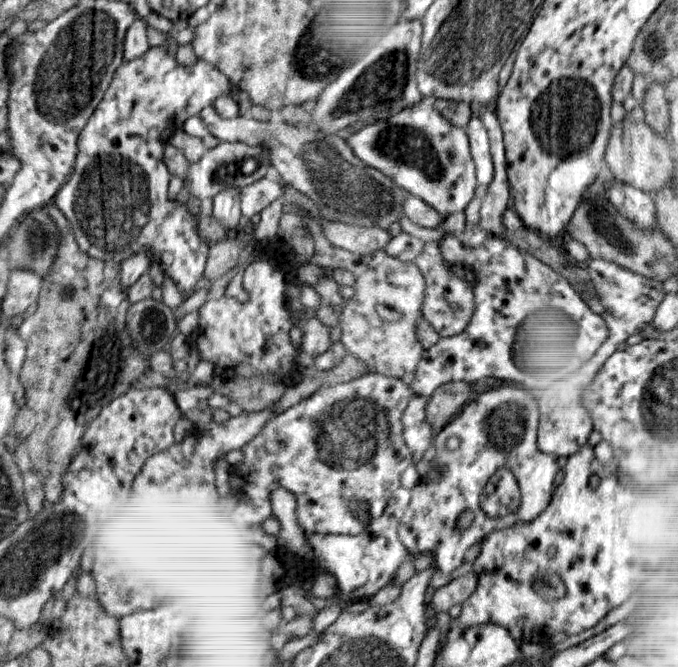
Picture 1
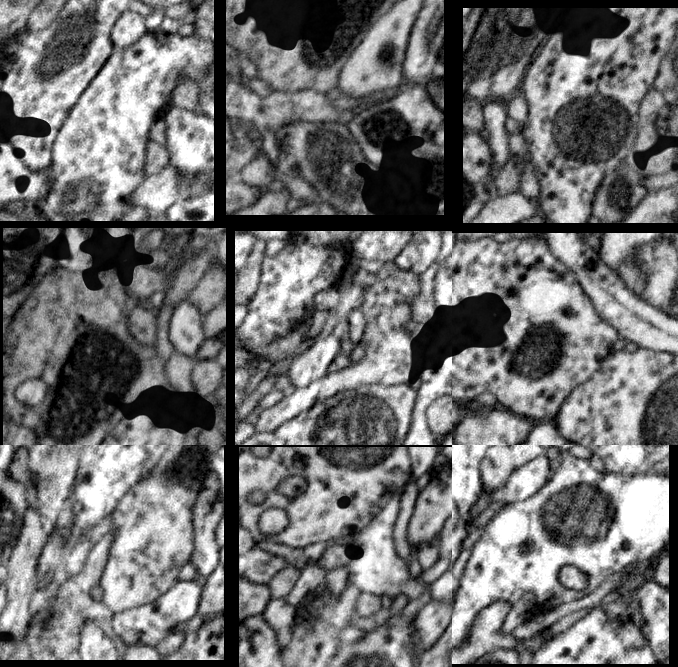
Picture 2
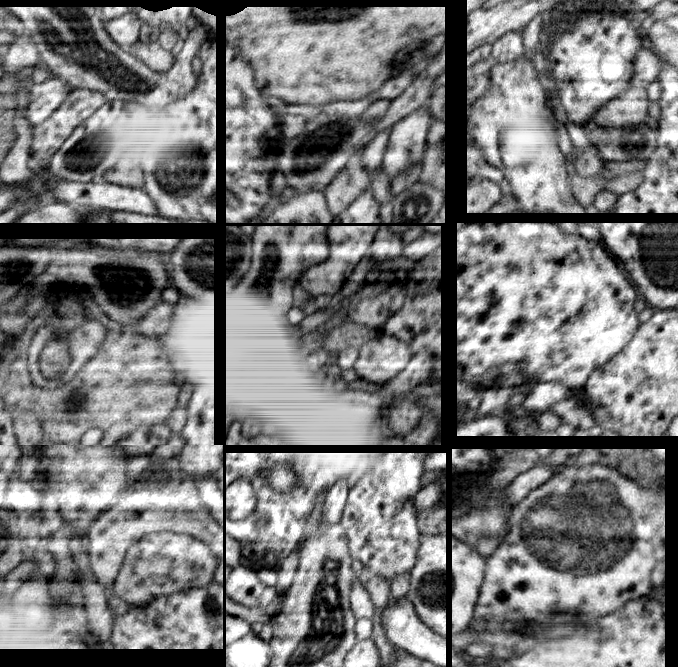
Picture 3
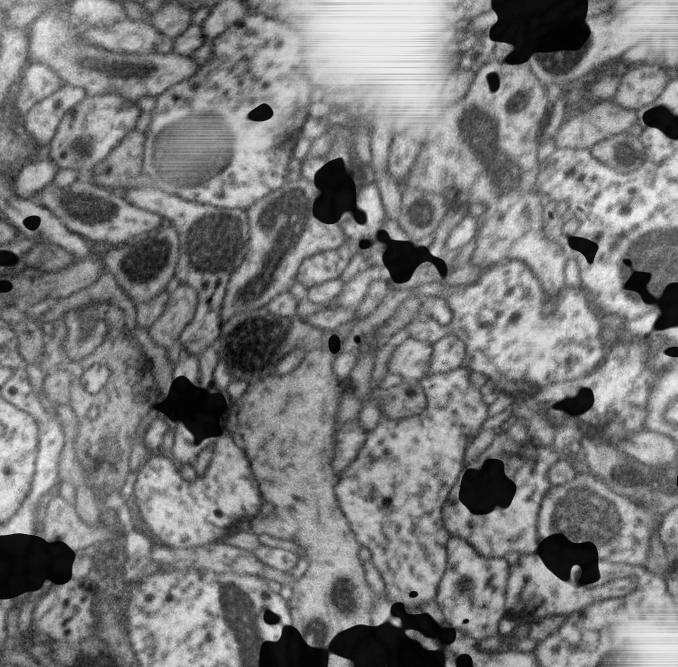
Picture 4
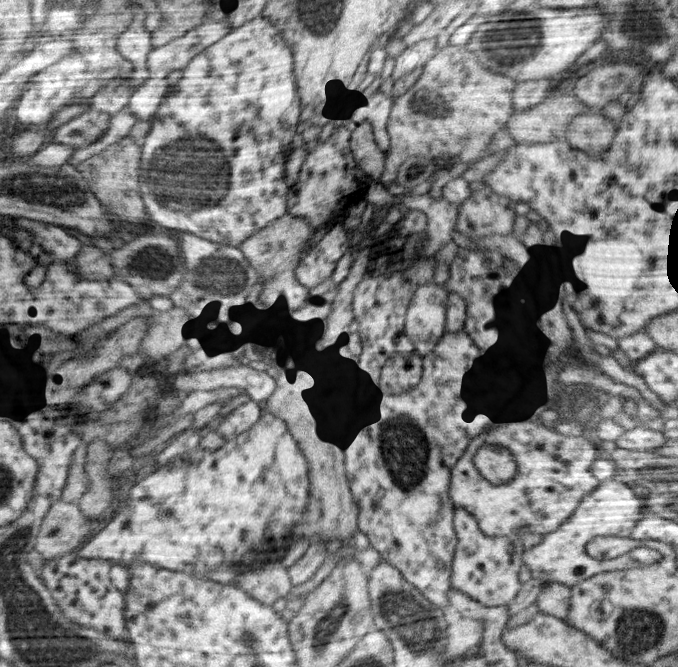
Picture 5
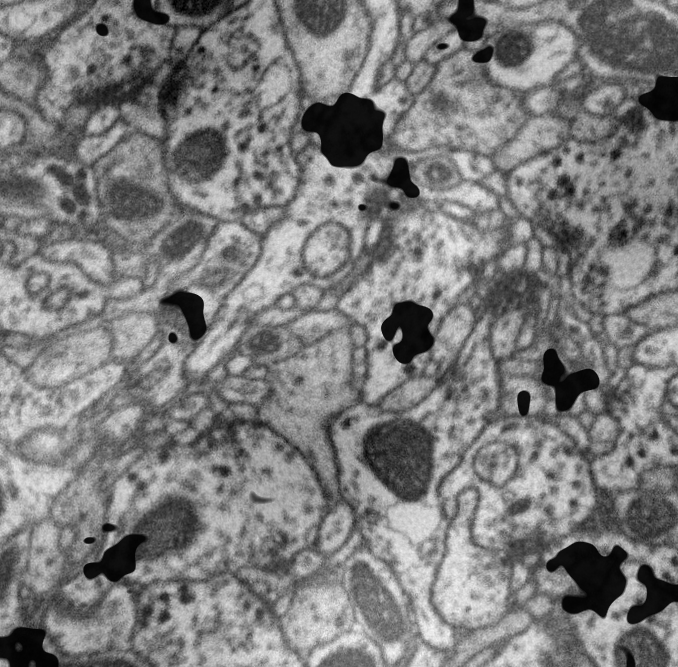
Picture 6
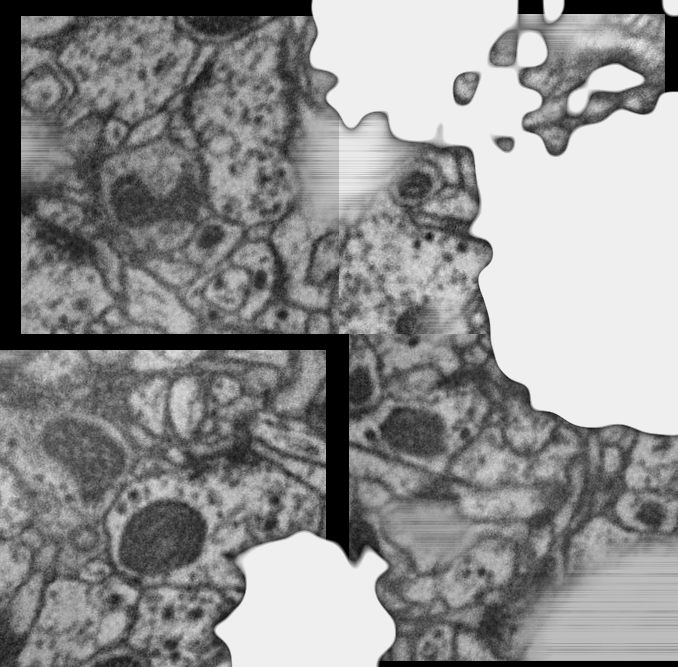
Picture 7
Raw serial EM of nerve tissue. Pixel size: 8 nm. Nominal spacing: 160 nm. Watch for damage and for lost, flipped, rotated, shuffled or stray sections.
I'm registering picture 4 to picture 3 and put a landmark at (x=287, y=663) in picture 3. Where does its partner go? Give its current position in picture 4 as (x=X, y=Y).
(x=308, y=632)

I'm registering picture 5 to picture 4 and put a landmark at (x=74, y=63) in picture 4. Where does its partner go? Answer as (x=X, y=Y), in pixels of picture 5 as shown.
(x=75, y=73)

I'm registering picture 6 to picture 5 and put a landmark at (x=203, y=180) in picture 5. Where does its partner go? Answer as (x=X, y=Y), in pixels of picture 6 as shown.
(x=212, y=161)

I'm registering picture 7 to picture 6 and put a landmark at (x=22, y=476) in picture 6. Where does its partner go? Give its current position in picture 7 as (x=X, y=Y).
(x=25, y=482)

